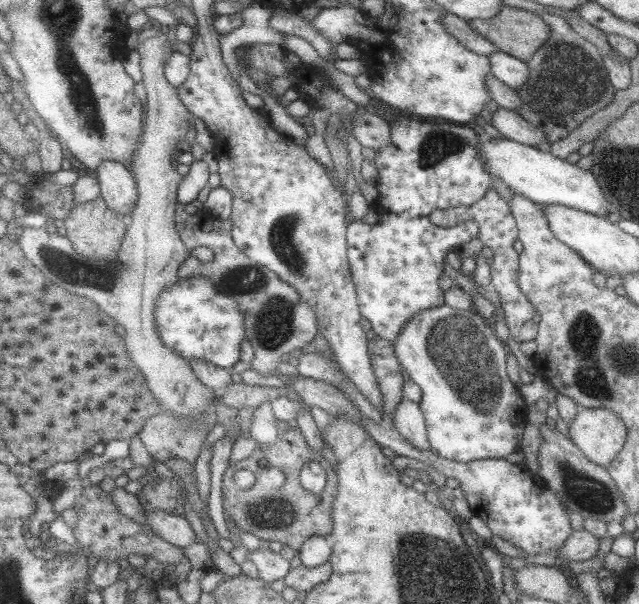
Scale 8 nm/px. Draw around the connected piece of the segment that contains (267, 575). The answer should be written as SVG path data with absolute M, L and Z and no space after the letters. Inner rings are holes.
M261 542L259 549L248 552L245 560L250 560L257 569L259 579L267 584L273 580L283 579L291 566L277 552L271 552L267 542Z

